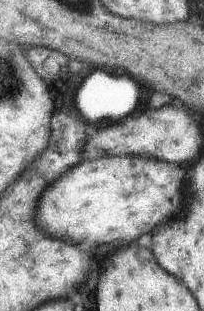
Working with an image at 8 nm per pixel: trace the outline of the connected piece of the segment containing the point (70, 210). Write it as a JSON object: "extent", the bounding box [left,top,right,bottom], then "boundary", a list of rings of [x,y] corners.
{"extent":[37,156,184,245],"boundary":[[[106,156],[86,160],[67,171],[41,197],[42,205],[38,207],[37,219],[46,229],[46,233],[54,233],[54,237],[62,237],[66,241],[78,241],[80,245],[90,241],[92,245],[104,245],[114,241],[136,241],[142,235],[154,231],[158,225],[166,223],[166,219],[174,219],[184,205],[182,185],[174,179],[173,163],[158,158],[142,156]]]}

